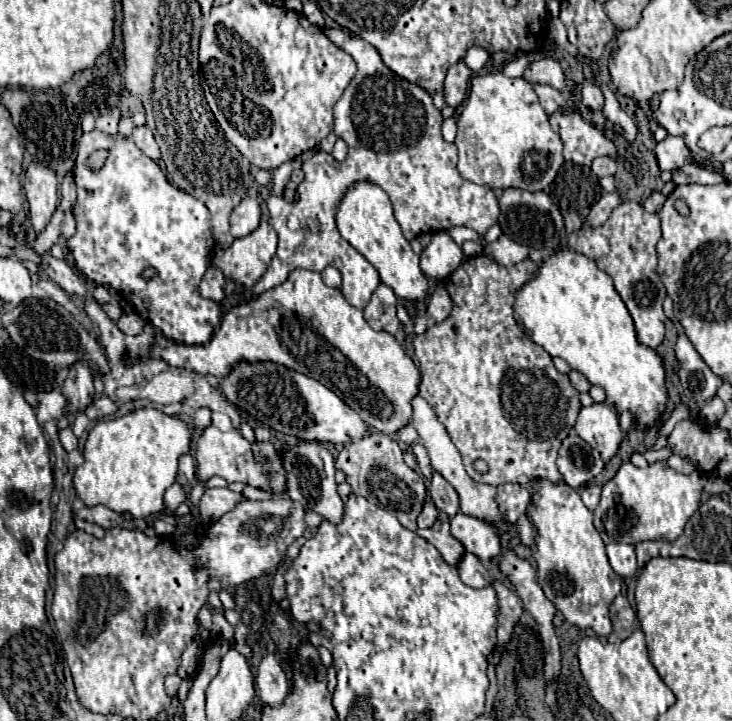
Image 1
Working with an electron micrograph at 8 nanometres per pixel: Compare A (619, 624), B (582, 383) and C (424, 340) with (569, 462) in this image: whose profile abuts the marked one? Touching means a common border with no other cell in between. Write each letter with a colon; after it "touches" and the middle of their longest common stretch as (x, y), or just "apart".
A: apart
B: apart
C: touches (557, 455)

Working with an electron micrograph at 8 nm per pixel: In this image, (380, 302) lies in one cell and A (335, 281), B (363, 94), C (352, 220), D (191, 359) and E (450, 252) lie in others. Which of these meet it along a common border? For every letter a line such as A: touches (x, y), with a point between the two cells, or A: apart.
A: apart
B: touches (371, 295)
C: touches (391, 289)
D: touches (374, 328)
E: apart

